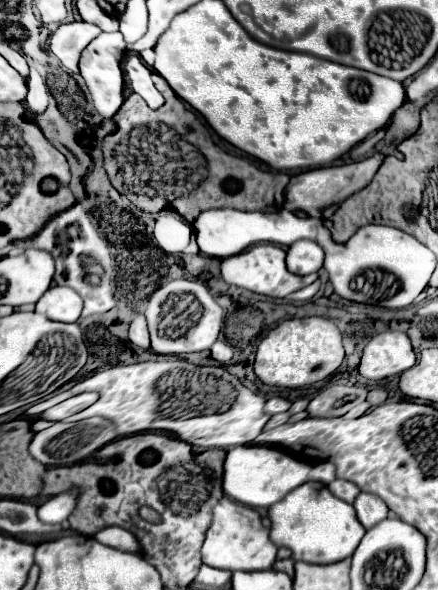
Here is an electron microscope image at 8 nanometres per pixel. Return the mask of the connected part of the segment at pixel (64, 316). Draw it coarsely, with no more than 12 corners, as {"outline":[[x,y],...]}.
{"outline":[[50,287],[36,313],[76,323],[82,299],[70,287]]}

